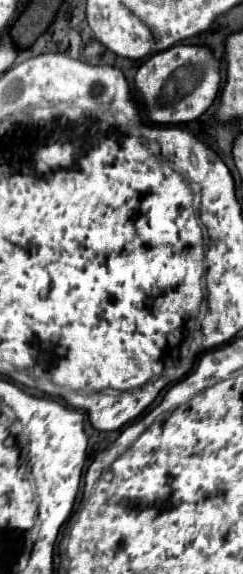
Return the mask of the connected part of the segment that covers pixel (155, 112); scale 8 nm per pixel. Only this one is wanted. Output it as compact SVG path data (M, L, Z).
M175 45L145 61L135 75L135 93L155 123L189 123L203 115L217 99L221 61L207 45Z

